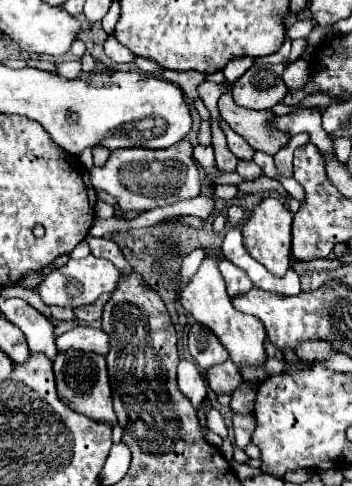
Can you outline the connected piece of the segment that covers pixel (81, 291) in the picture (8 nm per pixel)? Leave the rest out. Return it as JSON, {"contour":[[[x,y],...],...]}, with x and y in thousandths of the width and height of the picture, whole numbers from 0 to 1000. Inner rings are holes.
{"contour":[[[247,527],[230,535],[196,531],[196,539],[162,556],[151,556],[151,564],[139,564],[116,584],[111,584],[111,605],[116,617],[134,630],[179,630],[179,634],[236,634],[264,626],[293,601],[321,601],[338,588],[338,556],[298,531],[270,531],[270,527]]]}

